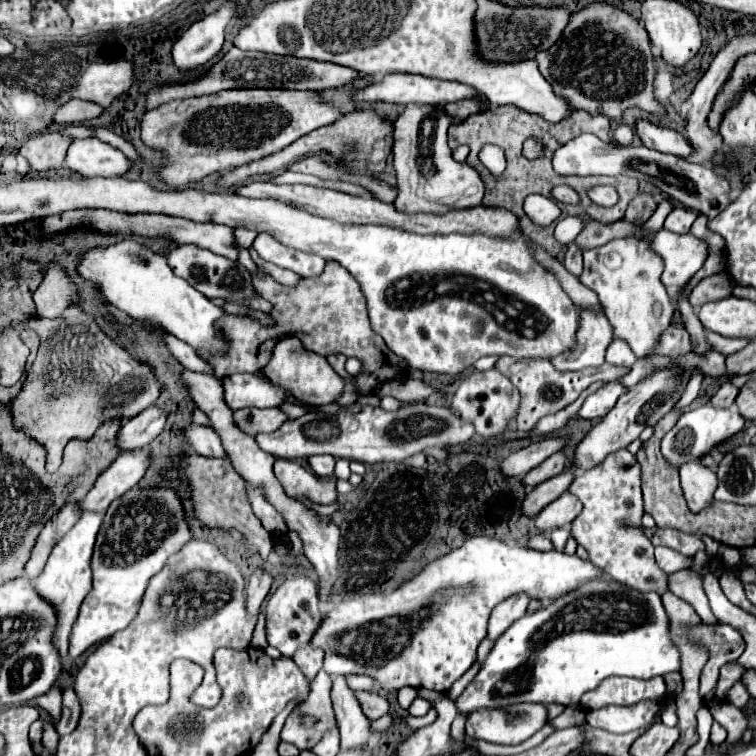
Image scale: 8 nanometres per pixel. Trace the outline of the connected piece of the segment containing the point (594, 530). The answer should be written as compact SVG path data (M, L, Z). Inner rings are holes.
M629 450L609 454L599 466L579 472L569 492L583 502L581 514L571 524L571 536L589 552L589 562L607 578L617 580L635 590L667 592L667 574L659 570L653 544L641 530L643 496L641 496L641 464Z

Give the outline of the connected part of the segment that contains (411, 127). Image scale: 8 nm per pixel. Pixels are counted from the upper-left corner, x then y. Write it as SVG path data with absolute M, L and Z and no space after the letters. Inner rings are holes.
M407 104L395 120L393 164L397 166L397 208L407 212L435 212L477 206L483 200L483 182L469 166L451 158L447 130L453 118L439 104Z

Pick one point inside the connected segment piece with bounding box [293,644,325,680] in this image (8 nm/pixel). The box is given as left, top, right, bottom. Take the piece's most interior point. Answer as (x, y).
(309, 659)

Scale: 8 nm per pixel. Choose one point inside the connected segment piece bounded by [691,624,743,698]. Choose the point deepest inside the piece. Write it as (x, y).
(725, 644)

